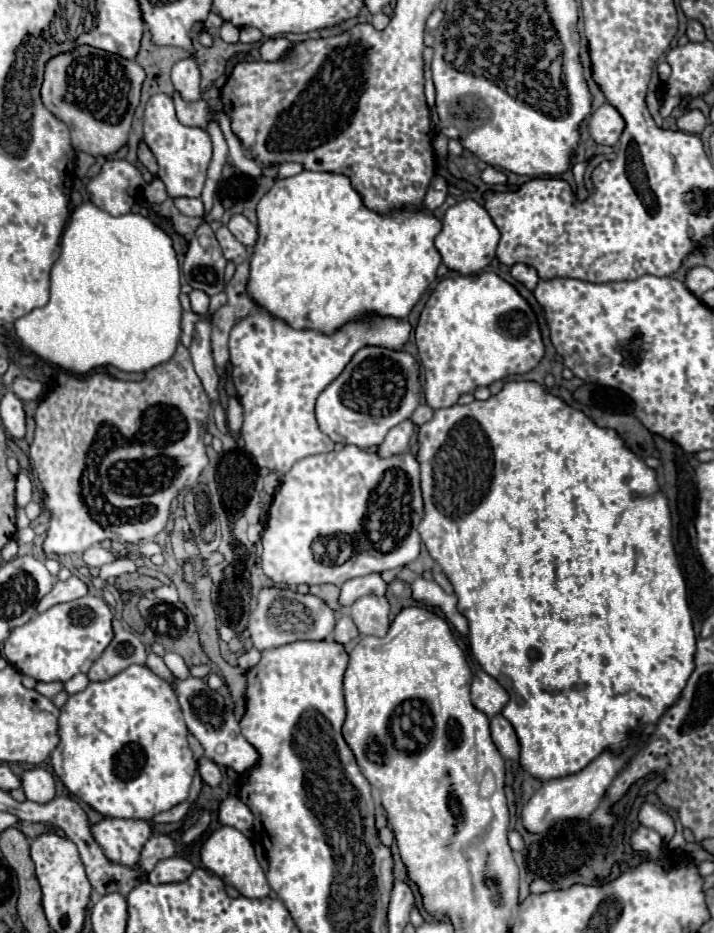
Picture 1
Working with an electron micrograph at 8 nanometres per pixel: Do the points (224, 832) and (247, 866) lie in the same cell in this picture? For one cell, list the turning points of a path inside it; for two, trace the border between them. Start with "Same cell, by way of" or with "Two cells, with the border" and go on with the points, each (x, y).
Same cell, by way of (240, 849)

